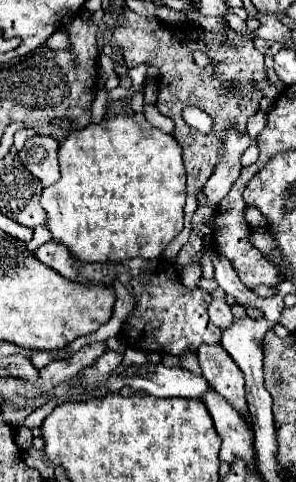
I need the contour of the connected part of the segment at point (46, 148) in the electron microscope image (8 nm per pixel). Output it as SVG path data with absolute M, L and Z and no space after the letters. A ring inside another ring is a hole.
M32 136L18 152L24 166L42 182L44 188L60 178L58 170L58 142L48 136Z

